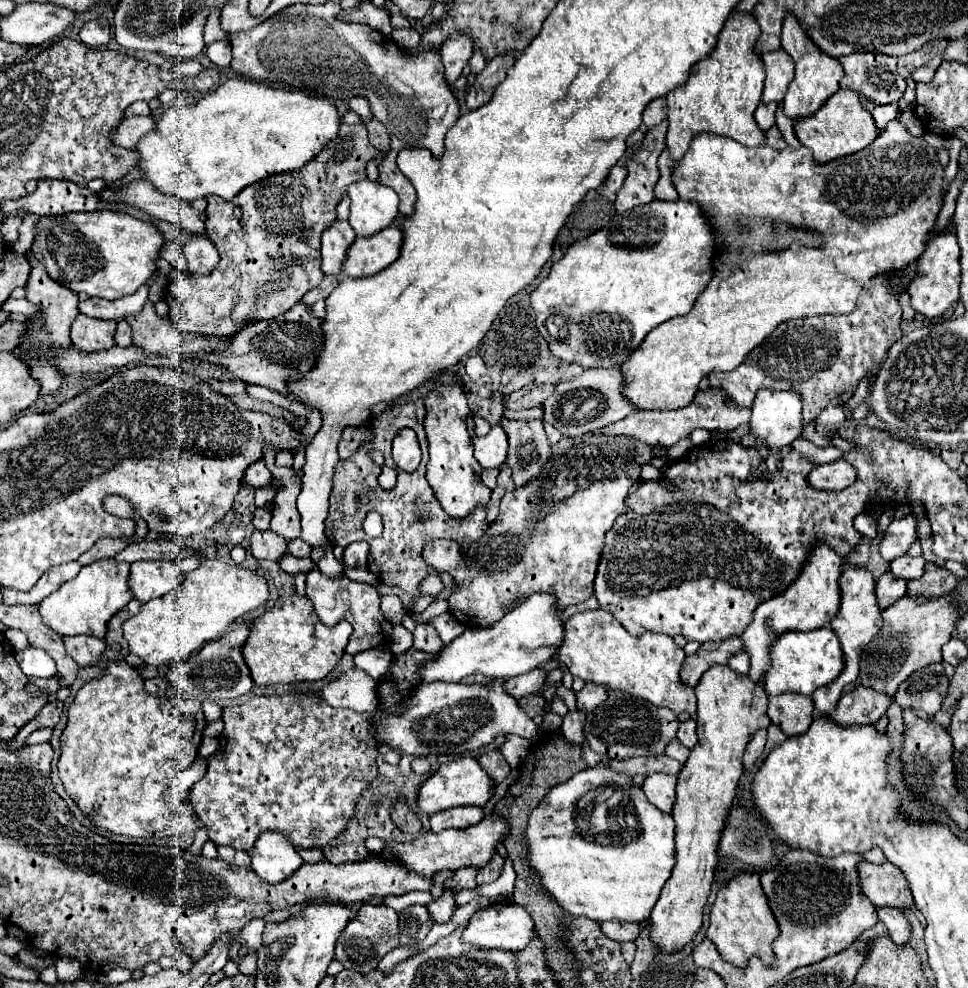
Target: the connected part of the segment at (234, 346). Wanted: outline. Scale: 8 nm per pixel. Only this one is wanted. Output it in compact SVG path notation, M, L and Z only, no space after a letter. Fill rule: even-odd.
M296 304L296 310L288 310L278 318L260 320L240 330L226 352L206 356L208 362L228 368L238 380L246 384L260 384L286 396L286 378L306 374L322 350L320 320L310 316L304 304Z

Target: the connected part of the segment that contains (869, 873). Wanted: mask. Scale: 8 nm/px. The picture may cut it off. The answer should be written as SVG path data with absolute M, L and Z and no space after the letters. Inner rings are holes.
M862 862L858 870L860 870L860 882L864 888L864 894L870 898L874 906L878 908L892 906L920 916L920 912L914 906L912 892L908 888L908 880L894 864Z

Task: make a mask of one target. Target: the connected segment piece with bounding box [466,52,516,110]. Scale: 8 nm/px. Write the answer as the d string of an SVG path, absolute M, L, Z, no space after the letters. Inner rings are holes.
M508 52L498 54L492 60L488 60L486 68L476 76L474 84L468 88L466 104L470 110L484 106L492 98L496 86L506 78L506 72L508 72L508 68L514 66L514 62L516 62L516 56L508 54Z

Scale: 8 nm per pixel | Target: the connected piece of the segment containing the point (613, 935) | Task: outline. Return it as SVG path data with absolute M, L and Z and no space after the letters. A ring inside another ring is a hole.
M608 920L602 926L602 932L616 942L628 942L628 940L636 940L640 934L640 924L620 922L620 920Z

